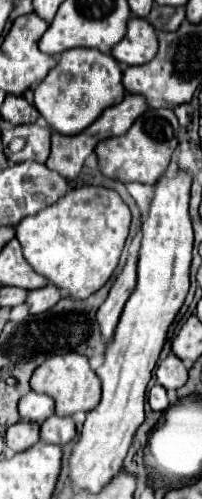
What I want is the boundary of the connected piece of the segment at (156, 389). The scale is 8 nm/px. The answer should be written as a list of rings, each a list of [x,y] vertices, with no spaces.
[[[155,384],[149,392],[149,406],[151,410],[161,410],[165,412],[169,408],[169,398],[167,398],[167,390],[161,386],[161,384]]]

